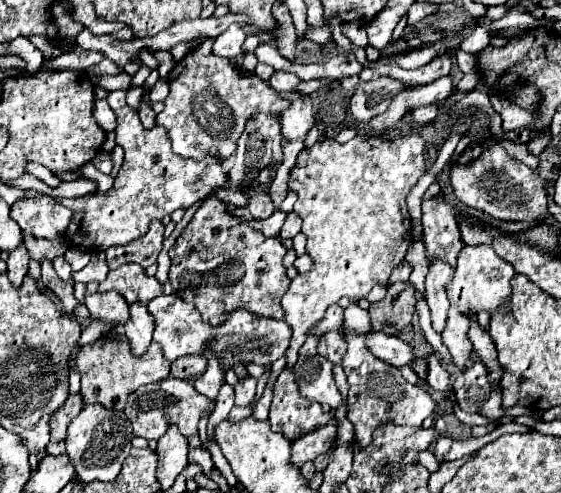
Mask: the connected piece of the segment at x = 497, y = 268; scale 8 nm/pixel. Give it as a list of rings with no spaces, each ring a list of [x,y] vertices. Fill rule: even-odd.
[[[466,245],[458,253],[458,265],[456,265],[454,275],[448,279],[448,285],[446,285],[448,299],[458,303],[458,309],[464,315],[468,315],[470,311],[494,313],[494,309],[510,303],[510,279],[514,277],[514,273],[516,271],[510,267],[510,263],[502,261],[494,253],[494,249],[490,249],[490,245],[474,245],[474,247]]]

